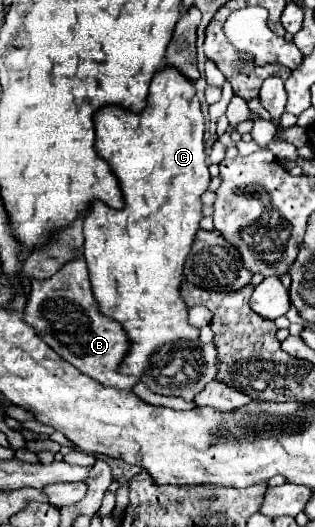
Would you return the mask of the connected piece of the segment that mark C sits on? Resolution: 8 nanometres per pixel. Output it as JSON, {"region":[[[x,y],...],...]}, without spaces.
{"region":[[[164,68],[160,70],[152,84],[150,84],[150,94],[148,94],[148,104],[144,108],[142,114],[130,114],[128,110],[122,110],[118,106],[108,106],[104,110],[100,110],[96,116],[96,150],[98,154],[102,154],[102,158],[112,166],[114,174],[118,176],[118,182],[120,182],[120,188],[122,188],[122,194],[124,194],[124,210],[112,210],[108,208],[106,204],[102,202],[94,202],[94,208],[90,208],[90,212],[86,214],[86,220],[84,220],[84,260],[88,264],[88,272],[90,272],[90,282],[92,282],[92,294],[94,294],[94,300],[100,308],[100,312],[112,320],[118,320],[122,328],[126,328],[128,332],[128,338],[130,338],[130,350],[126,352],[126,358],[122,360],[122,366],[120,370],[124,374],[132,374],[132,376],[138,376],[140,382],[144,382],[154,394],[162,394],[162,396],[180,396],[184,398],[186,402],[194,400],[194,396],[198,392],[204,390],[204,386],[208,382],[212,382],[216,378],[216,370],[218,370],[218,352],[214,350],[214,344],[202,344],[202,346],[182,346],[186,342],[194,342],[198,344],[198,336],[200,336],[200,330],[196,326],[192,326],[188,322],[188,308],[186,304],[182,302],[182,296],[180,296],[180,286],[184,282],[182,278],[182,270],[184,270],[184,262],[186,262],[186,256],[190,254],[190,246],[194,242],[194,234],[200,230],[200,220],[202,220],[202,194],[208,190],[208,184],[210,184],[210,172],[208,172],[208,164],[206,164],[206,150],[204,150],[204,116],[202,116],[202,110],[200,110],[200,102],[196,98],[196,90],[194,90],[194,84],[190,80],[186,80],[180,72],[176,72],[174,68]]]}

